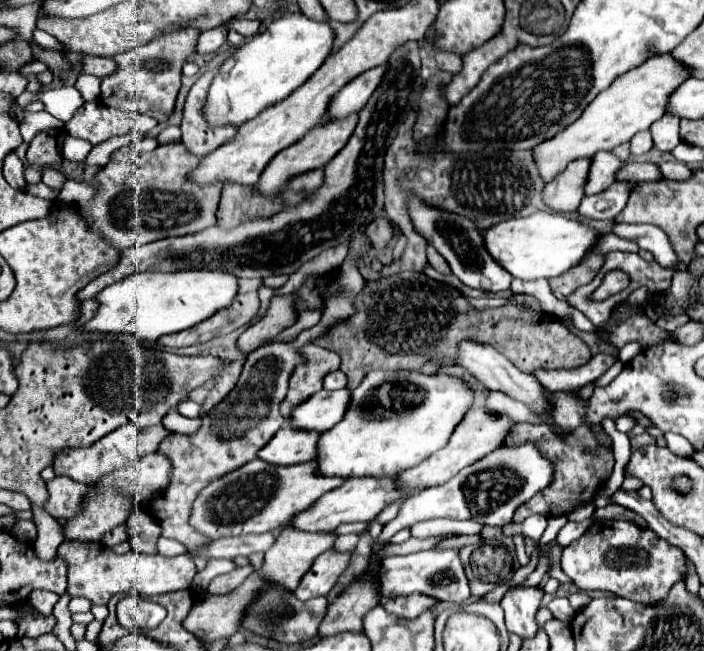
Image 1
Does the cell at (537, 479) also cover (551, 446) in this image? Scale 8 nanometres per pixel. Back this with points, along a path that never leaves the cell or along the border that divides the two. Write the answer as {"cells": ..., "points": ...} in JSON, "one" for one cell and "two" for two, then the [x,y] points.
{"cells":"two","points":[[522,445],[528,442],[536,445],[537,449],[542,452],[553,466],[551,484],[547,488],[541,489],[530,501],[524,504]]}

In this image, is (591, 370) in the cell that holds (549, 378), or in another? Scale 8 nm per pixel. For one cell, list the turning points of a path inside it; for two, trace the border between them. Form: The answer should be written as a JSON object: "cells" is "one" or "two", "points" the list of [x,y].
{"cells":"one","points":[[570,379]]}

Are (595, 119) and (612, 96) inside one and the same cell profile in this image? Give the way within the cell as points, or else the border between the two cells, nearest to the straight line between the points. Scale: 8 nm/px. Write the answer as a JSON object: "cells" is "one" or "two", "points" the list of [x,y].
{"cells":"one","points":[[603,108]]}

